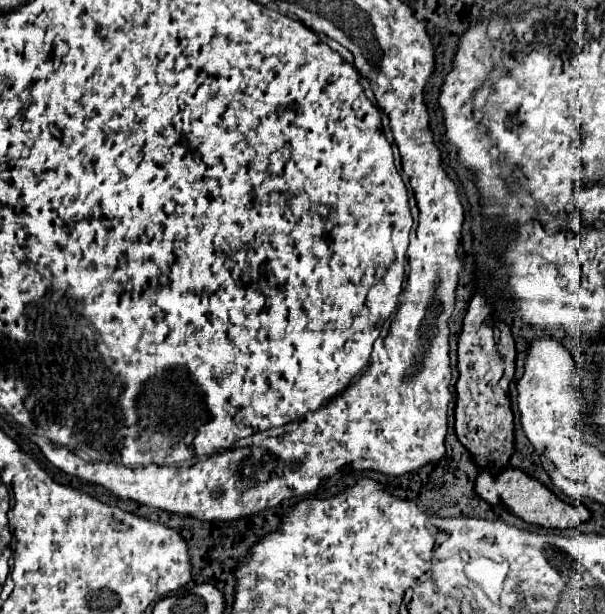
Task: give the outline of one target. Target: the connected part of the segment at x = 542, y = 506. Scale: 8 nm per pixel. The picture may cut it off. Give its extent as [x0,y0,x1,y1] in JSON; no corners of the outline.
[475,469,583,529]

